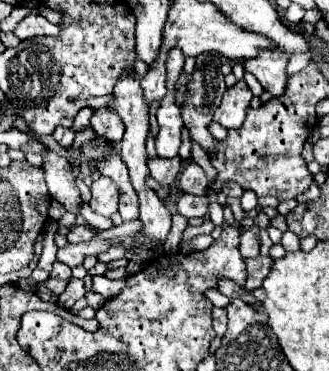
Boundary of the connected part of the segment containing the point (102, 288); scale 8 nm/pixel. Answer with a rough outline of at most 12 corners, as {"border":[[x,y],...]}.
{"border":[[104,275],[92,277],[92,291],[106,299],[116,297],[124,279],[110,281]]}

